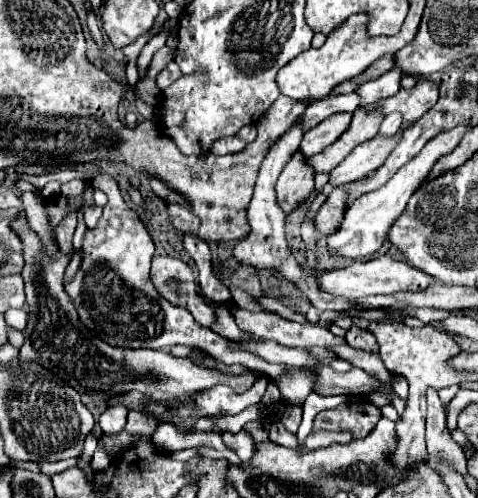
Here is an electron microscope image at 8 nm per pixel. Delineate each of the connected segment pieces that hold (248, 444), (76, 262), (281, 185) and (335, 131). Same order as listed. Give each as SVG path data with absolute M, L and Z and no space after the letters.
M241 429L237 435L225 433L223 441L229 449L233 449L241 461L249 461L255 453L257 453L257 443L253 439L253 435L247 429Z
M79 250L75 255L73 255L70 263L66 267L63 279L64 285L66 285L69 281L73 279L73 277L80 268L81 261L82 261L82 251Z
M297 151L283 167L279 181L275 185L277 201L283 207L283 211L289 213L299 203L303 203L313 191L313 185L315 185L313 167L309 165L307 157L301 151Z
M335 113L333 117L327 117L325 121L321 121L321 125L317 125L315 129L311 129L303 135L299 149L307 157L321 153L329 145L333 145L333 141L337 141L337 137L341 137L341 133L345 133L351 117L353 117L353 113Z

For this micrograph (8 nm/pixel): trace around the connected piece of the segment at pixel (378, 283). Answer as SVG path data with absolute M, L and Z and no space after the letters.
M381 255L373 261L355 261L349 267L341 267L341 269L333 269L333 271L323 271L317 275L317 283L323 291L333 293L333 295L341 295L341 297L369 297L369 295L381 295L375 291L385 291L383 295L391 295L391 293L399 293L399 291L407 291L413 287L413 293L419 293L419 289L427 289L429 283L435 283L429 273L421 273L421 269L405 263L405 261L397 261L389 255Z

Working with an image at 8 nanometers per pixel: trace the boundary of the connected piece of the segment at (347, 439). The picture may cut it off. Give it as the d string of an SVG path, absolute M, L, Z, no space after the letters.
M318 431L311 432L310 435L303 443L303 449L312 450L320 447L327 447L332 443L347 444L354 440L353 435L349 431L344 432L331 432L331 431Z

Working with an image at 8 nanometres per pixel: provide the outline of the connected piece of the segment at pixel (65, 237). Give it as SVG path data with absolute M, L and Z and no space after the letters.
M69 211L63 221L55 227L61 253L73 253L73 231L77 227L77 211Z

